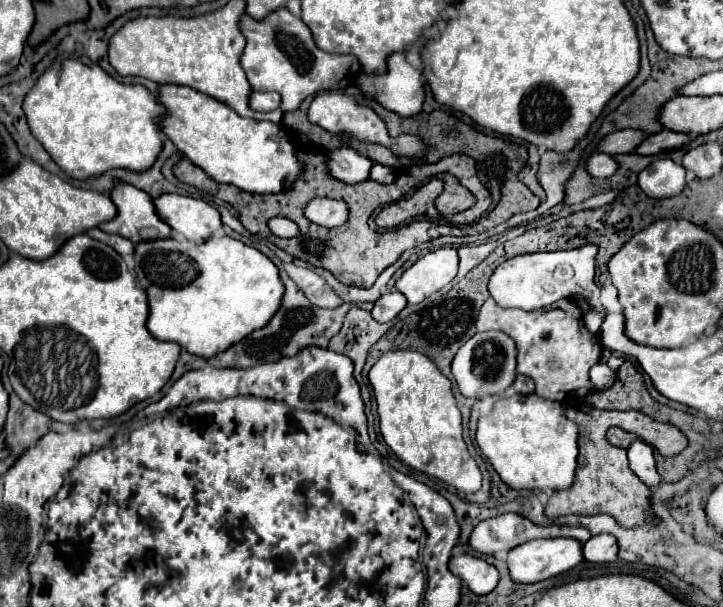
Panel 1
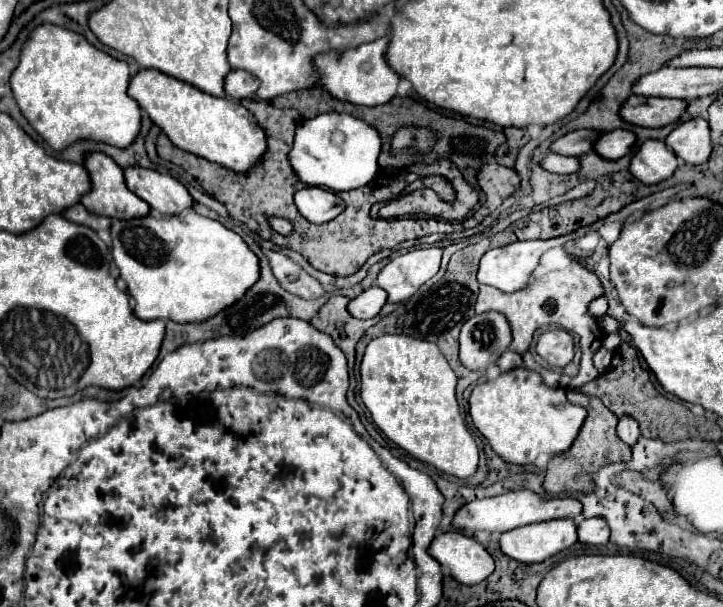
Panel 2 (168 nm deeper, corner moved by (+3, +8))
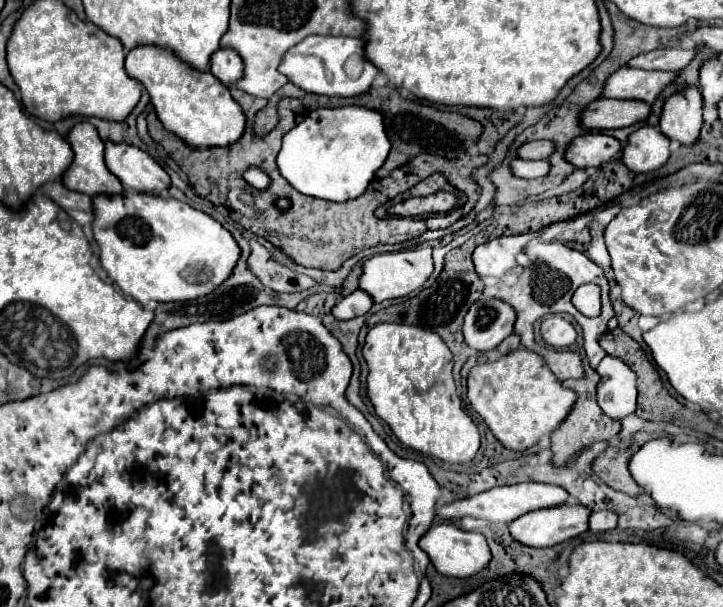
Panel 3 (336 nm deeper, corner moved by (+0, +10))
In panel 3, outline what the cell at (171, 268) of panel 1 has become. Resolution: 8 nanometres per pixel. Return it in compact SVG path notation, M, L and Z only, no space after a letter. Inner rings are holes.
M127 191L125 197L97 195L93 197L93 207L93 239L101 249L101 265L121 287L121 291L125 295L131 295L135 301L141 301L141 305L147 305L151 301L171 303L205 297L207 293L213 293L223 281L227 281L227 277L231 277L231 271L241 257L241 247L237 245L235 237L219 221L177 199L163 199Z

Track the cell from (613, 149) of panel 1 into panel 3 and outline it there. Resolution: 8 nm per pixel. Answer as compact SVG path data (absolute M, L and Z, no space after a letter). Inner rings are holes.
M529 141L519 149L521 159L549 159L555 153L555 143L553 141Z

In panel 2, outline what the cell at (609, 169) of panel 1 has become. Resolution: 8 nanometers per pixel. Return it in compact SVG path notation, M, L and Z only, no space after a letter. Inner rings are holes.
M548 153L542 161L540 167L548 173L574 173L580 169L578 159L576 157L564 157L564 155L556 155L556 153Z

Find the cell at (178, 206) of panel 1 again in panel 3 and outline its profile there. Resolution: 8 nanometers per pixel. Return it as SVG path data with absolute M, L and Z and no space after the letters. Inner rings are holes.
M105 143L105 161L125 189L151 195L167 195L171 187L169 173L153 157L133 145Z

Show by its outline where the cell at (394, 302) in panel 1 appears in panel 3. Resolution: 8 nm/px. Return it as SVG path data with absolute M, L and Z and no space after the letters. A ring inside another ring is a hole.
M355 291L355 293L343 297L343 299L333 307L333 315L335 315L337 319L345 321L345 319L353 319L353 317L359 317L359 315L369 313L371 307L373 307L371 297L367 297L367 293L363 293L363 291Z

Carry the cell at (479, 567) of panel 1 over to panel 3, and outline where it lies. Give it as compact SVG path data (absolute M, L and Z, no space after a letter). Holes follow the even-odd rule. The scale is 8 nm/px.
M453 523L433 525L429 529L429 533L421 537L419 547L429 555L431 563L435 565L435 569L439 573L451 575L451 577L473 577L475 573L483 571L491 561L491 551L489 551L487 539L481 533L463 531Z

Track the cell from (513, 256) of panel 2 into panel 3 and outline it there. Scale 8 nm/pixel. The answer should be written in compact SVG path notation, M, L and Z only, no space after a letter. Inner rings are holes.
M525 233L525 235L511 235L511 237L499 237L491 239L483 245L479 245L473 251L473 263L475 271L481 277L503 277L511 269L517 267L517 253L525 249L525 245L539 237L539 233Z

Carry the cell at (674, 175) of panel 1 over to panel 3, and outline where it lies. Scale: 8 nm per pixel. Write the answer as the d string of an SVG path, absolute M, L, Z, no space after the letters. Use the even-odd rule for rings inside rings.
M643 125L629 135L621 161L633 173L651 173L661 169L671 157L671 141L655 127Z

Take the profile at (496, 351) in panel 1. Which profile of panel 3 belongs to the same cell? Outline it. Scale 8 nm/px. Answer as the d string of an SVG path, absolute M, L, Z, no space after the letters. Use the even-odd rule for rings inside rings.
M499 299L477 301L465 317L465 343L475 351L491 351L513 333L513 323L515 311L511 305Z

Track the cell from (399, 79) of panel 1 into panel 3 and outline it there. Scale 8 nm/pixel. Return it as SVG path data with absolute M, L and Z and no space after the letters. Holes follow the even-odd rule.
M311 35L307 39L303 39L299 45L295 45L293 49L289 49L279 65L279 71L283 75L287 75L291 79L291 83L295 83L297 87L309 91L309 93L317 93L317 95L327 95L327 97L357 97L357 95L365 95L371 89L373 79L379 75L379 69L371 63L365 61L365 69L357 79L351 79L343 65L345 61L353 55L365 55L365 41L363 39L355 39L355 37L333 37L333 35Z

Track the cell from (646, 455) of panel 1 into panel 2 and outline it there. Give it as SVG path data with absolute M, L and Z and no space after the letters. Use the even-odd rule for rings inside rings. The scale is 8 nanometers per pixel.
M622 415L622 417L618 419L616 431L618 431L620 439L622 439L624 443L628 443L630 447L632 447L632 445L638 441L638 437L640 437L640 431L638 431L638 421L636 421L634 417L630 417L630 415Z

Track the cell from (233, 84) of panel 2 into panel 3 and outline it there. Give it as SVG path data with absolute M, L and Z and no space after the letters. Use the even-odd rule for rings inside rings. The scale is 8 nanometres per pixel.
M219 49L211 57L211 73L227 87L235 85L239 77L243 77L243 61L233 49Z

